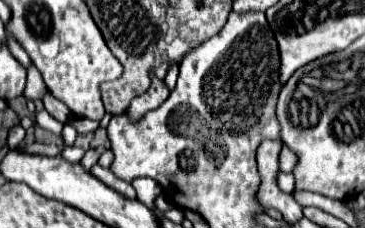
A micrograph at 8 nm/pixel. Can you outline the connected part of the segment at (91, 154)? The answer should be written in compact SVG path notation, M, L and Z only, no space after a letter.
M97 147L97 149L89 149L86 151L84 157L81 160L81 165L89 171L95 163L97 163L97 159L101 157L101 153L105 151L105 147Z

